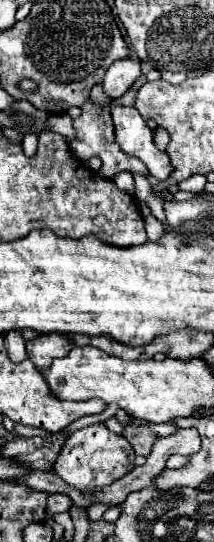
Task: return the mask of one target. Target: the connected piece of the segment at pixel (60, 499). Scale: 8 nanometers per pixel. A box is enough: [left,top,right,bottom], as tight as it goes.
[48,494,72,514]

